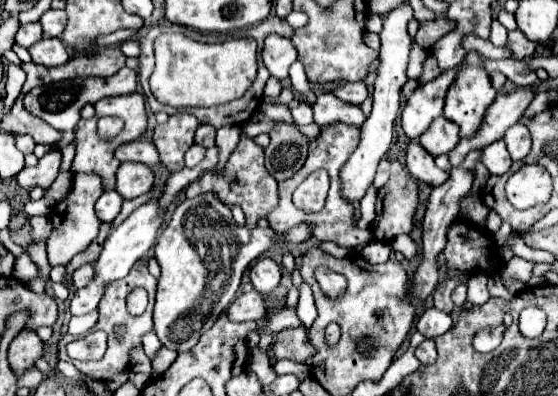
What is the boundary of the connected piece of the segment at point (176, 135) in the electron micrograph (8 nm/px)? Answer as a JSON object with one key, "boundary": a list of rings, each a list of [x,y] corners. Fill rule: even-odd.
{"boundary":[[[173,114],[165,124],[155,126],[153,144],[169,172],[177,172],[185,166],[183,154],[193,144],[197,126],[199,122],[193,114]]]}

